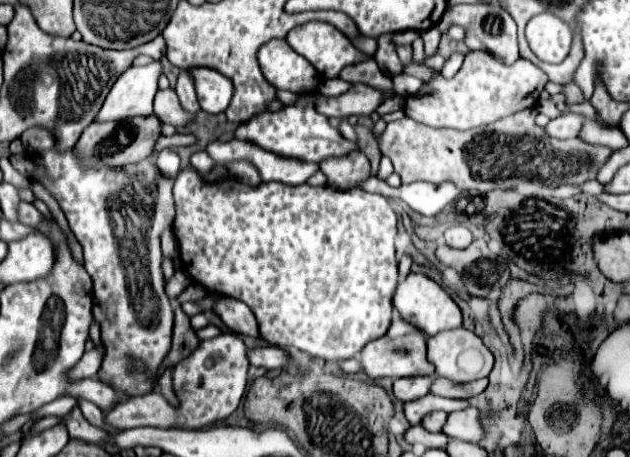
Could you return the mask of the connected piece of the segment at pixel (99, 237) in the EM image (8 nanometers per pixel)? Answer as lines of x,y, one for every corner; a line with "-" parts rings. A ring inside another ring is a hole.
54,145
48,151
40,151
32,155
32,161
44,169
44,175
38,179
40,185
58,201
60,209
64,211
72,233
80,241
84,249
84,267
88,275
94,281
94,319
100,323
102,329
102,343
106,345
106,357
102,363
102,369
98,371
100,379
104,383
110,383
112,387
124,391
128,397
144,395
152,387
152,375
158,371
164,355
170,349
170,337
172,337
172,323
174,323
174,311
170,305
170,299
164,293
162,287
162,251
160,251
160,235
164,229
170,229
174,223
176,207
172,199
172,183
174,177
166,177
154,161
142,159
140,163
128,165
128,167
104,167
104,169
90,169
82,165
82,159
78,151
66,149
60,151
58,145
-
140,357
148,365
148,373
130,373
128,371
128,359

